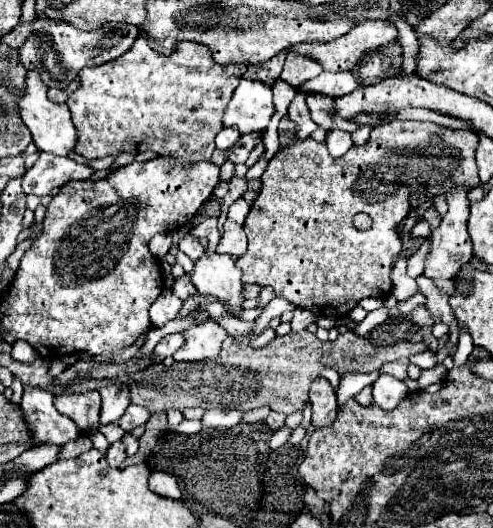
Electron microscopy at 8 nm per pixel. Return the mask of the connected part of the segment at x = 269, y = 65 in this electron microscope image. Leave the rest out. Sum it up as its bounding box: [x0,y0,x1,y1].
[245,53,285,83]

